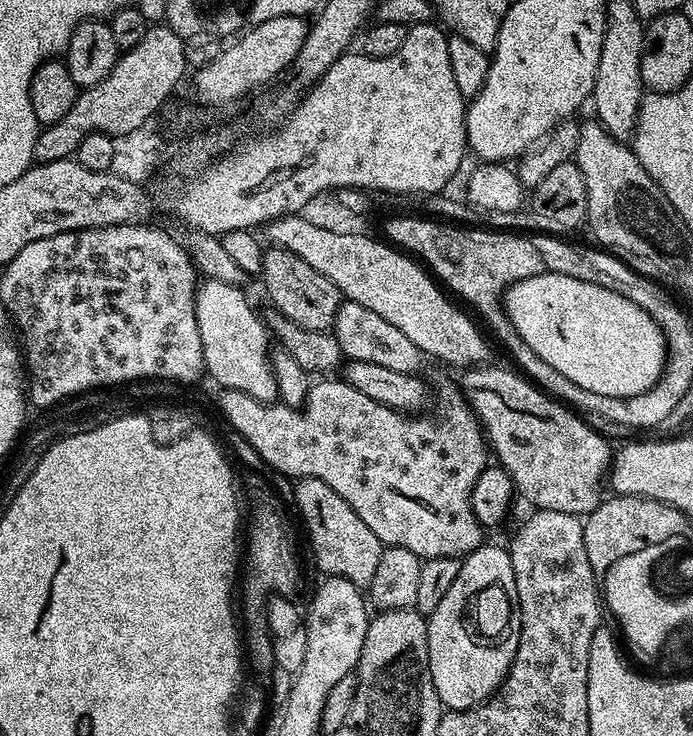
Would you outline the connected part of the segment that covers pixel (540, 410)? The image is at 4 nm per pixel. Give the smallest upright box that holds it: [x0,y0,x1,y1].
[458,366,614,518]

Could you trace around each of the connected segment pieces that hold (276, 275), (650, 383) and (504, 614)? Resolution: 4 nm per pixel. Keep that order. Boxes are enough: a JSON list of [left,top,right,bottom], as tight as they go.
[[264,247,342,332],[504,270,668,396],[427,543,520,710]]

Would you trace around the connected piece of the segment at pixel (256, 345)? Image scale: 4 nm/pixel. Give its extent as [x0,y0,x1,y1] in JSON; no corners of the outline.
[196,279,278,402]

